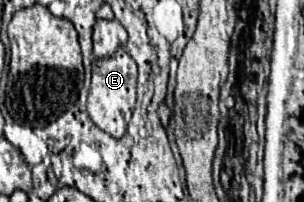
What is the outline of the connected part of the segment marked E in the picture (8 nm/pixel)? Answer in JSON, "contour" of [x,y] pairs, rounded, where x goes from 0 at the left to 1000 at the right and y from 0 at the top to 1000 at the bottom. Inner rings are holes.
{"contour":[[[391,233],[372,282],[319,292],[306,322],[286,559],[299,599],[365,678],[398,678],[418,649],[418,609],[444,530],[444,411],[451,411],[451,322],[405,233]]]}

